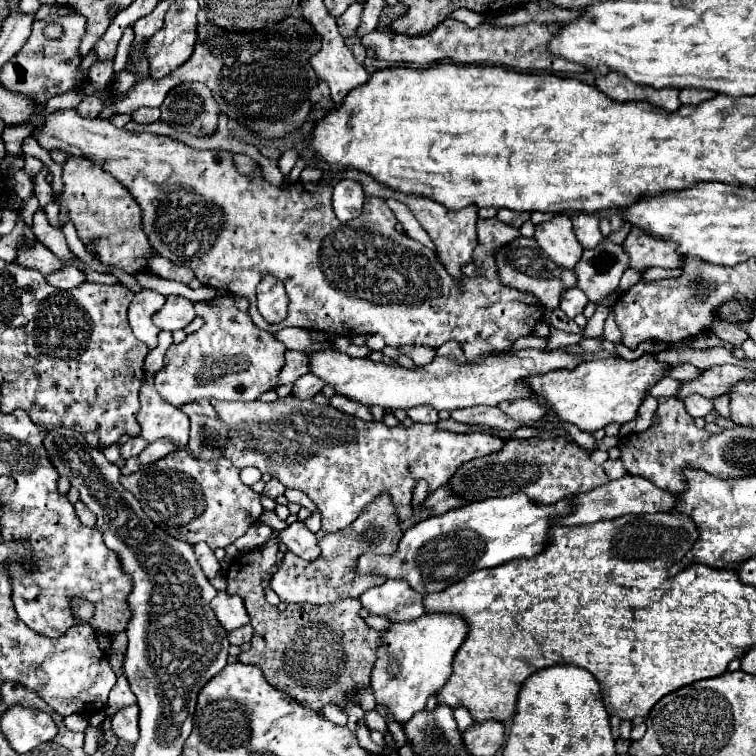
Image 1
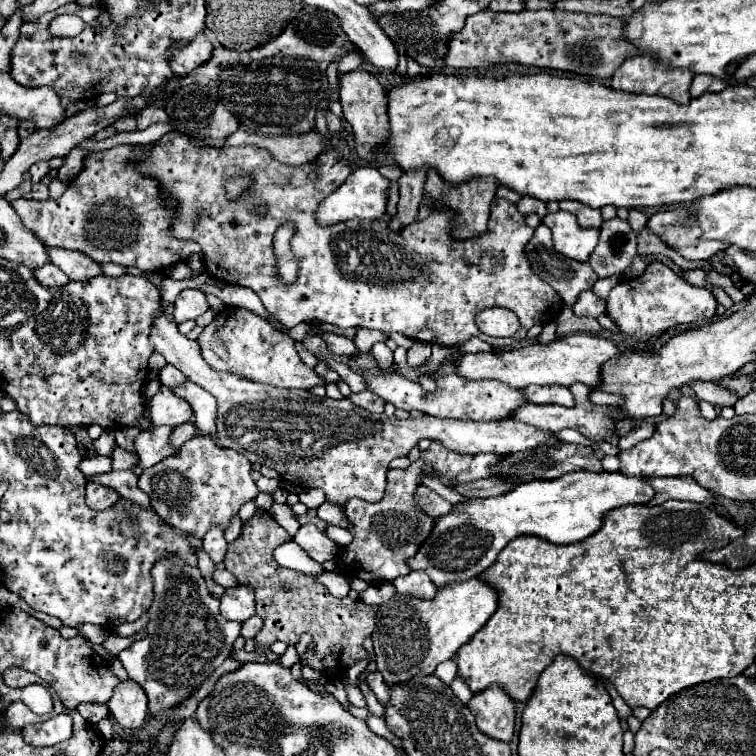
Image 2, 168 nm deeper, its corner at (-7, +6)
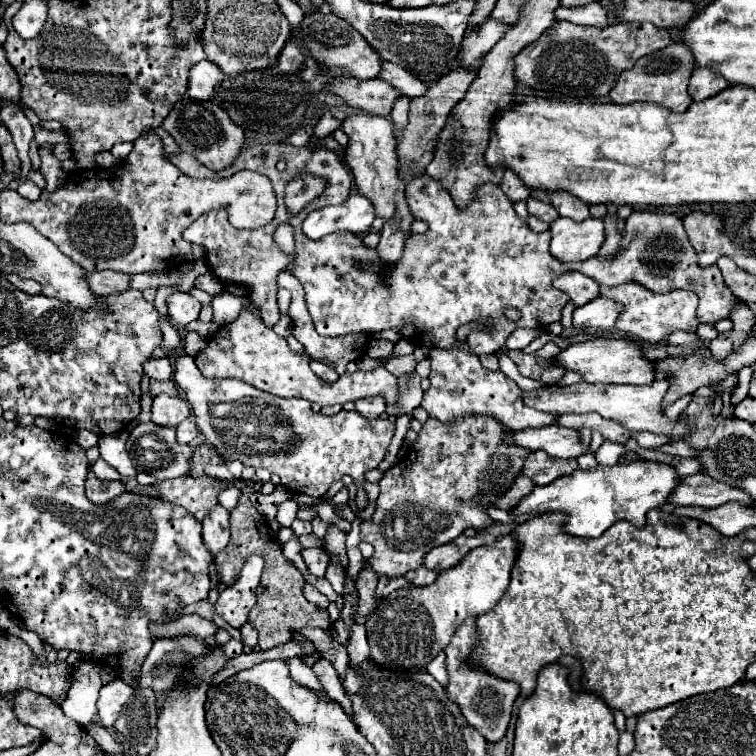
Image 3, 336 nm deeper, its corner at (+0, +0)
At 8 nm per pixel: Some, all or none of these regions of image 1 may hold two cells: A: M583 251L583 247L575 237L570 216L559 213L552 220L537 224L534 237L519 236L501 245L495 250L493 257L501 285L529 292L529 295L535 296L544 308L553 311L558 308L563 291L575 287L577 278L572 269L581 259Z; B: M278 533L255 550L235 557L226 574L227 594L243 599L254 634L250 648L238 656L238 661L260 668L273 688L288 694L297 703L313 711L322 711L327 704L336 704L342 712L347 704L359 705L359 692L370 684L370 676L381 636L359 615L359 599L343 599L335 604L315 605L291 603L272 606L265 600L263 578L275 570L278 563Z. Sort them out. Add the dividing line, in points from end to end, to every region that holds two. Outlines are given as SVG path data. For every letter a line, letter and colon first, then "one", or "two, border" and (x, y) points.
A: two, border (534, 237), (536, 244), (549, 258), (558, 265), (571, 269)
B: one

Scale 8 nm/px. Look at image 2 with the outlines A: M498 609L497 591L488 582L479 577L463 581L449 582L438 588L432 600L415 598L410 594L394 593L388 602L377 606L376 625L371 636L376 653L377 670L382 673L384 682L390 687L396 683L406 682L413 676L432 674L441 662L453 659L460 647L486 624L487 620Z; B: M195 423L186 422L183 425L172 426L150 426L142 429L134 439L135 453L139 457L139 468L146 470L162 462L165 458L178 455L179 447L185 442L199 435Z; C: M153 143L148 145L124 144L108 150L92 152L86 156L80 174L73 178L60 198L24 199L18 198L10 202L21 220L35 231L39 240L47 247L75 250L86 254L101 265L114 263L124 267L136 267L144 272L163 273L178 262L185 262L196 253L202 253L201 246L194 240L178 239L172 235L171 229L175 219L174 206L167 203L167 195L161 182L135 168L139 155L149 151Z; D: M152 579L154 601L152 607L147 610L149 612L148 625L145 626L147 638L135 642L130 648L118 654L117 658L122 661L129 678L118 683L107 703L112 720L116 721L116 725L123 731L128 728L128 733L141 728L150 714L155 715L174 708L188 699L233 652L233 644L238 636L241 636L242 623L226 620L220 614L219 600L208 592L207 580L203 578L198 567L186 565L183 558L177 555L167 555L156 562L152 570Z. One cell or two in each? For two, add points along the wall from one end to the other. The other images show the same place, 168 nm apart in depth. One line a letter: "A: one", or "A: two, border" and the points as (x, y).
A: one
B: two, border (174, 427), (170, 434), (170, 442), (178, 447)
C: one
D: two, border (129, 678), (133, 679), (142, 688), (147, 698), (147, 707), (150, 713)

